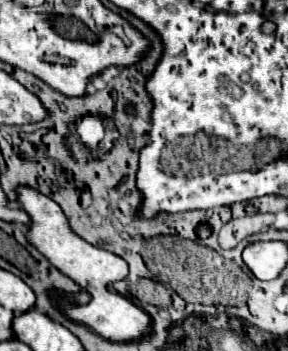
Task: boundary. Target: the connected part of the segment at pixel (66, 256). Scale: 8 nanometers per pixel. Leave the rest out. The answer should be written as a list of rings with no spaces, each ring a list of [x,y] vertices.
[[[20,187],[18,189],[20,197],[18,203],[24,207],[24,211],[32,217],[30,229],[26,231],[28,241],[44,255],[48,257],[48,261],[60,269],[64,275],[68,275],[70,279],[74,279],[82,289],[90,291],[96,287],[108,287],[120,279],[124,279],[128,275],[128,263],[116,255],[110,253],[106,249],[94,247],[90,243],[86,243],[84,239],[80,239],[78,235],[74,235],[74,231],[70,231],[66,217],[62,213],[62,209],[46,195],[30,189],[30,187]]]

